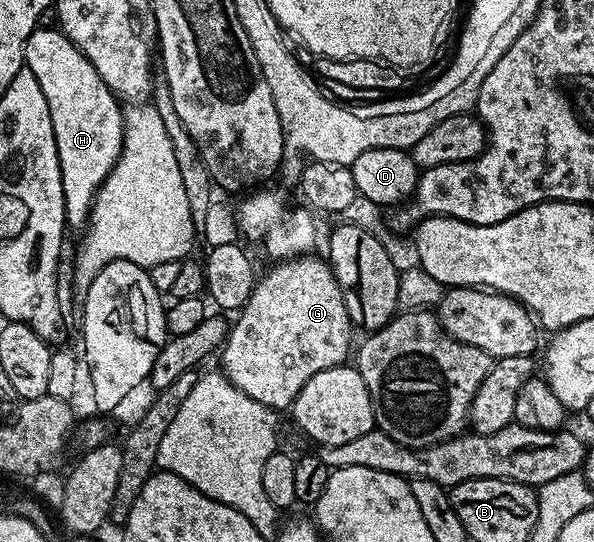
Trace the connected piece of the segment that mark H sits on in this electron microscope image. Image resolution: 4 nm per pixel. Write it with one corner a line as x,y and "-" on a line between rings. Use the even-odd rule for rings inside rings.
38,28
26,40
24,64
27,70
34,72
42,96
46,96
46,105
50,107
50,124
54,124
54,144
58,148
58,160
62,172
62,192
64,193
64,217
67,225
77,232
83,231
88,224
88,214
92,211
92,202
100,185
120,159
124,143
124,113
121,103
108,85
98,76
94,64
58,28
44,30

